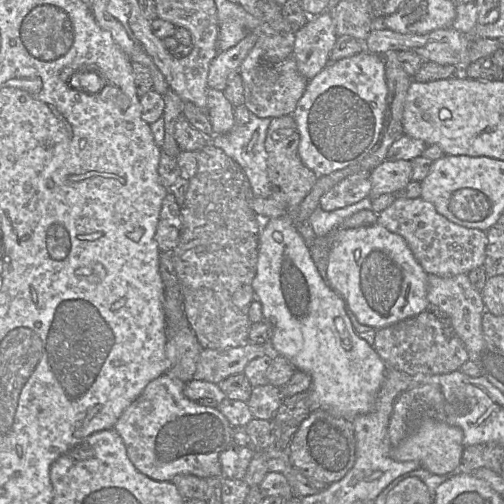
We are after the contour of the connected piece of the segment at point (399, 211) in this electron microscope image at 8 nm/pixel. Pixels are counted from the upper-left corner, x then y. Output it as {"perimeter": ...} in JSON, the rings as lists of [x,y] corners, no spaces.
{"perimeter":[[[421,197],[398,198],[378,214],[378,222],[392,233],[404,238],[413,256],[427,274],[451,277],[468,274],[483,267],[486,257],[487,233],[480,229],[455,224],[439,214],[434,205]]]}

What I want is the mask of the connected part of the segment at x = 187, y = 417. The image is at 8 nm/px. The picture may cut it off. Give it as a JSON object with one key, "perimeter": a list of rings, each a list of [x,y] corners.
{"perimeter":[[[167,373],[152,380],[114,426],[135,468],[156,481],[172,481],[179,474],[223,477],[220,455],[234,444],[234,427],[227,418],[217,408],[188,399],[183,392],[185,384]]]}

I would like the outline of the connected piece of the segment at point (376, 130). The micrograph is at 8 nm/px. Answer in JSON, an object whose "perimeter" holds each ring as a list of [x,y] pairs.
{"perimeter":[[[363,51],[348,58],[329,62],[308,82],[293,113],[300,134],[298,154],[303,164],[321,177],[356,164],[365,158],[381,136],[387,95],[383,56]]]}

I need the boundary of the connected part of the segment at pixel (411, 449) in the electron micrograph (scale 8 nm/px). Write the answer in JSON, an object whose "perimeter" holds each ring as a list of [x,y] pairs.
{"perimeter":[[[436,420],[422,421],[398,446],[390,453],[392,459],[405,462],[416,461],[421,467],[436,475],[453,473],[461,463],[464,451],[463,430]]]}

